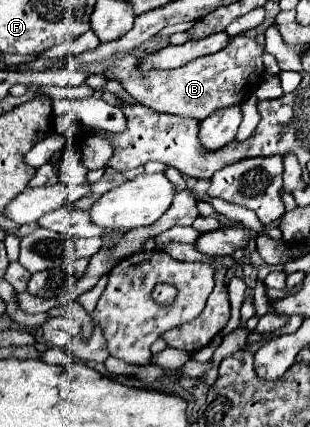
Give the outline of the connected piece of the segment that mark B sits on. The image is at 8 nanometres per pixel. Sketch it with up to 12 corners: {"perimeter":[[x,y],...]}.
{"perimeter":[[231,37],[219,53],[139,73],[145,53],[107,73],[141,105],[203,121],[265,73],[265,47]]}

